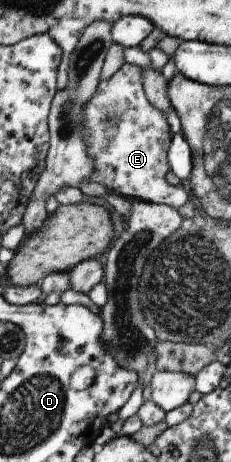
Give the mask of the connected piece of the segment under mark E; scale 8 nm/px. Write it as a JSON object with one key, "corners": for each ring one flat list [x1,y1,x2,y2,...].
{"corners":[[124,62,116,73,100,81,94,95,84,105,83,119,86,125,88,151,94,161,94,177,90,177,93,182,130,200,164,204,176,210,187,203,190,197,187,188,169,185,165,179,166,173,169,172,167,152,172,134,168,130,168,123,162,111,152,107,146,100,142,86,142,67]]}

